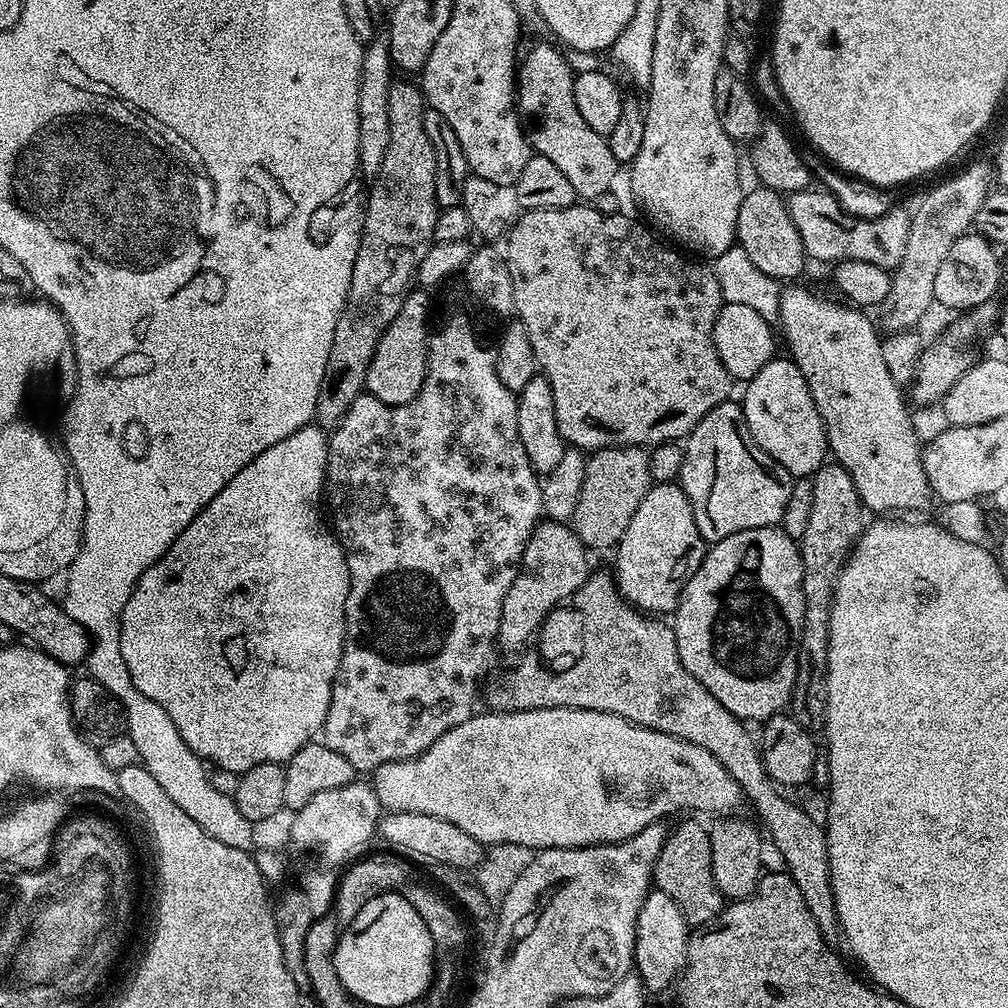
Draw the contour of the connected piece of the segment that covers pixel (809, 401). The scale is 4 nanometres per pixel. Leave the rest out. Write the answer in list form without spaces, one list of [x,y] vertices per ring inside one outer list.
[[[774,358],[754,374],[754,378],[747,381],[742,399],[746,426],[750,434],[754,434],[754,442],[774,458],[793,478],[810,478],[826,462],[829,455],[828,436],[824,432],[824,419],[820,417],[820,411],[816,409],[814,398],[808,389],[806,378],[802,370],[790,358]]]

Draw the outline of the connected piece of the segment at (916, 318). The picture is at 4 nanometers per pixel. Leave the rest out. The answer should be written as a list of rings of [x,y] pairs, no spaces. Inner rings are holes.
[[[991,163],[988,164],[970,164],[960,174],[956,174],[944,181],[942,184],[934,187],[922,200],[918,208],[913,210],[909,220],[910,230],[907,232],[907,244],[905,253],[902,254],[902,262],[893,269],[890,292],[879,305],[880,320],[879,327],[888,334],[894,332],[911,331],[926,314],[930,306],[933,307],[935,300],[934,283],[938,276],[938,269],[942,266],[942,261],[949,253],[950,246],[962,235],[965,235],[976,221],[978,209],[985,201],[988,193],[992,190],[994,182],[994,168]]]

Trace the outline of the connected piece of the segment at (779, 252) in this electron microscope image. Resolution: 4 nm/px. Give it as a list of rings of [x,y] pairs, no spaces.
[[[755,186],[745,191],[742,202],[738,206],[738,222],[736,223],[736,240],[738,247],[746,250],[750,262],[762,270],[762,274],[770,274],[770,278],[781,282],[792,282],[804,268],[806,253],[802,246],[802,238],[798,234],[798,226],[794,226],[794,218],[790,218],[785,197],[773,189]]]

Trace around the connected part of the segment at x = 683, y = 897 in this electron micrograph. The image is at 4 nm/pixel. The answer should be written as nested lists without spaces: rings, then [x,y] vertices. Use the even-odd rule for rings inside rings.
[[[684,818],[675,829],[669,831],[664,839],[662,852],[652,871],[652,883],[655,891],[670,894],[674,906],[682,910],[685,920],[692,926],[703,926],[715,920],[726,907],[726,897],[720,893],[714,882],[712,869],[712,851],[710,850],[710,832],[699,824],[699,819]]]

